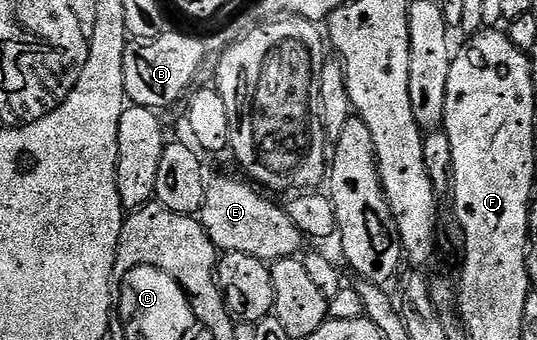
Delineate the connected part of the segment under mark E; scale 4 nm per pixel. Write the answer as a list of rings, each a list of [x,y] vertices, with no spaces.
[[[231,176],[215,181],[212,179],[208,183],[201,213],[201,223],[207,237],[220,253],[249,254],[264,262],[296,255],[300,251],[298,248],[305,243],[305,237],[289,218],[286,207],[279,205],[278,208],[273,201],[262,196],[264,193],[258,187],[247,184]]]

